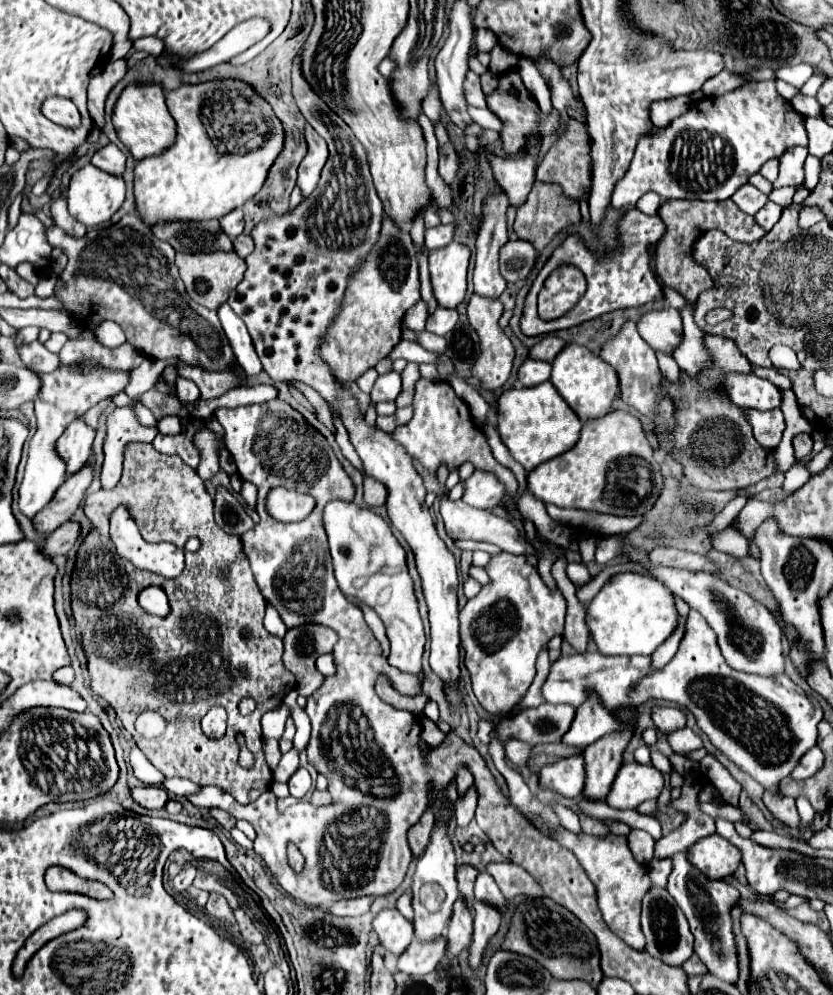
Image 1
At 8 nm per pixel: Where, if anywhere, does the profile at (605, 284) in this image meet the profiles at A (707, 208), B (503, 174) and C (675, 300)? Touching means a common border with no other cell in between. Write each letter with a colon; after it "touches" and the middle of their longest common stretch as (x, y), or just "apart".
A: touches (664, 229)
B: apart
C: touches (661, 291)

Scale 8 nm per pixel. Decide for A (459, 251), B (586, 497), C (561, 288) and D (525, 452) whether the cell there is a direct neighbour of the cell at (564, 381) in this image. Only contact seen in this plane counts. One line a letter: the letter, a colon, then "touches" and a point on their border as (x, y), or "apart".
A: apart
B: touches (599, 416)
C: apart
D: touches (565, 400)

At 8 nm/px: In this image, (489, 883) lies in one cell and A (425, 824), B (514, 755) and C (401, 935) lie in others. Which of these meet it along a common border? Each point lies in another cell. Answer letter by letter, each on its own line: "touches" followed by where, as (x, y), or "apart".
A: apart
B: apart
C: apart

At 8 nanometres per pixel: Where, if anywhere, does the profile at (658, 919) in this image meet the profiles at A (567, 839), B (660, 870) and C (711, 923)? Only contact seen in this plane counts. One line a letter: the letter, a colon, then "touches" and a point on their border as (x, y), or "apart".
A: touches (639, 917)
B: touches (659, 885)
C: touches (684, 916)

